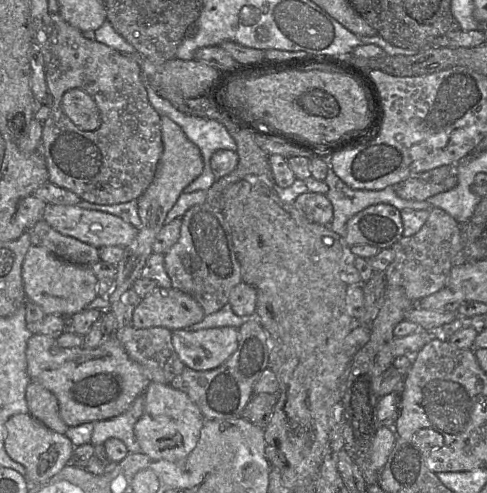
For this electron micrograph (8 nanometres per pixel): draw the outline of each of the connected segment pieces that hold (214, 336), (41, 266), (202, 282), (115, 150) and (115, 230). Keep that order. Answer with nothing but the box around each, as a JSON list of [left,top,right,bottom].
[[172,327,239,371],[22,245,98,317],[164,203,242,315],[41,13,163,204],[42,204,139,248]]

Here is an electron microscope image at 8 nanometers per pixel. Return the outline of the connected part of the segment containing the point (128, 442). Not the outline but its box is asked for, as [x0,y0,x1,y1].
[91,394,145,453]

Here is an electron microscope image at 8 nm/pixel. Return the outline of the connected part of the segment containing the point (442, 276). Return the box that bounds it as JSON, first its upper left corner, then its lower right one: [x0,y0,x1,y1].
[384,208,464,303]

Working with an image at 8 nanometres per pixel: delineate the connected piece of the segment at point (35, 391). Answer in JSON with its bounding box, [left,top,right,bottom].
[25,381,68,434]

